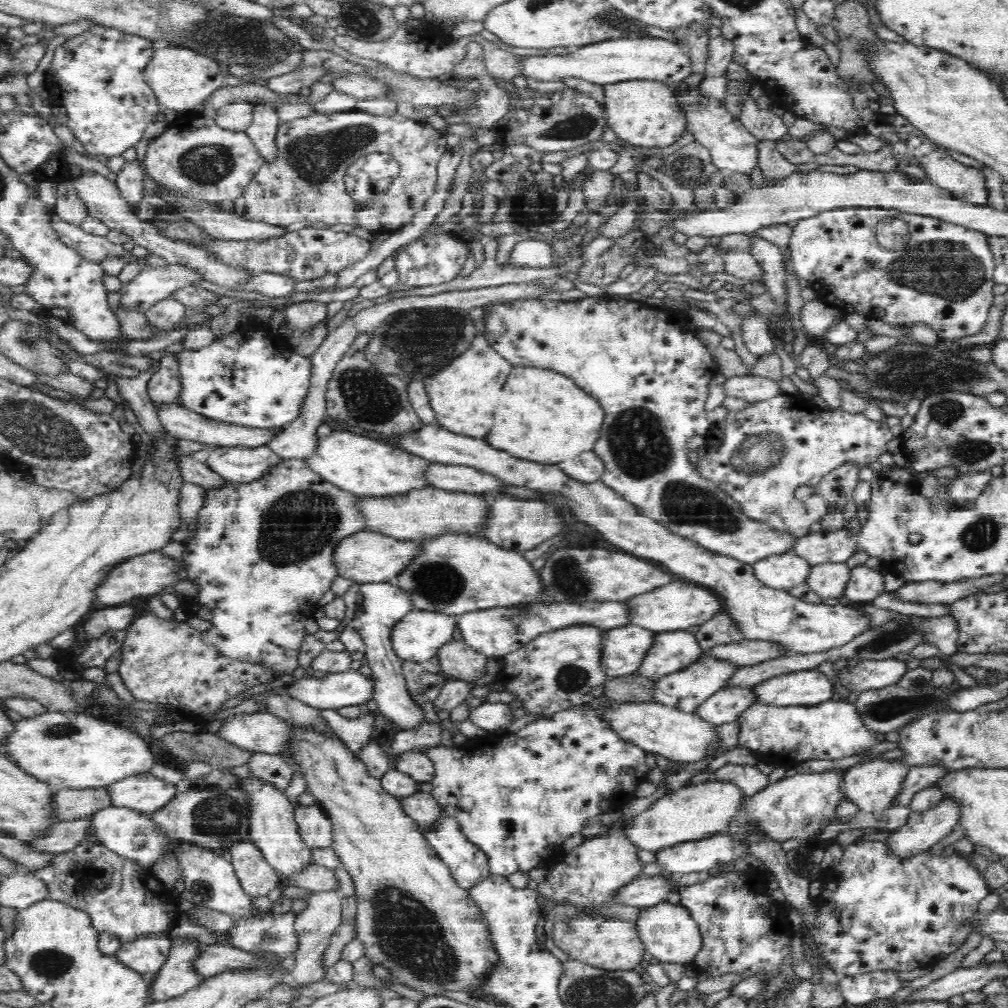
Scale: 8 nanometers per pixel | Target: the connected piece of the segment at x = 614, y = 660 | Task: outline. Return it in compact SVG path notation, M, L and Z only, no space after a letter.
M638 624L608 629L604 642L603 667L607 677L625 676L639 670L654 648L659 633Z

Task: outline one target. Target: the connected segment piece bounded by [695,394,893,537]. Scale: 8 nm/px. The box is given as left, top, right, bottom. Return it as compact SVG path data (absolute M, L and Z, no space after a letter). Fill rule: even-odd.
M782 394L782 396L775 396L774 399L758 401L752 408L748 408L748 410L731 411L724 420L713 423L710 430L704 434L705 444L701 453L695 457L695 463L702 479L720 488L720 490L724 491L732 500L735 500L741 506L742 512L746 514L746 516L754 520L761 520L766 524L771 524L772 527L780 530L789 530L790 532L796 533L799 537L802 537L810 533L814 527L817 527L818 520L826 514L827 504L817 491L811 494L809 498L806 498L806 500L798 500L798 498L796 498L796 488L800 488L800 486L816 488L820 480L822 480L822 476L834 470L844 461L856 459L858 466L866 466L870 462L877 460L879 454L882 451L886 451L885 444L893 437L890 428L891 426L887 419L872 419L866 415L865 411L850 412L842 408L836 408L834 411L826 411L818 407L818 405L815 405L812 400L804 399L800 394Z

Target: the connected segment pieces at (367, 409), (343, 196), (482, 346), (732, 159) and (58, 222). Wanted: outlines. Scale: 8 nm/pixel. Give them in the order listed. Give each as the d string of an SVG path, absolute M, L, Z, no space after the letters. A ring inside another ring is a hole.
M367 332L358 333L353 338L353 344L348 352L336 361L332 378L327 382L328 386L325 388L326 414L340 417L340 423L344 423L344 431L367 437L382 433L396 435L399 432L419 427L422 422L408 398L407 384L398 377L380 376L376 370L376 365L372 364L372 361L369 361L364 355L364 350L369 341L370 336Z
M359 109L330 112L324 114L313 111L308 116L300 116L294 120L286 120L278 125L275 139L275 155L264 160L260 165L256 176L242 189L240 197L234 201L233 212L246 219L261 221L271 226L286 226L297 222L309 224L324 222L327 225L344 224L363 228L370 232L378 232L380 228L388 231L390 226L406 224L412 220L416 212L420 212L426 204L426 200L436 192L437 166L440 159L448 152L445 133L442 133L429 124L417 122L410 118L396 114L393 116L381 116L371 114ZM373 152L383 152L392 155L400 165L401 172L398 181L392 184L392 196L394 206L374 206L364 208L366 204L360 204L348 196L344 178L348 168L360 158Z
M478 334L472 345L444 372L424 382L430 404L436 416L434 422L452 432L486 438L494 428L494 412L498 410L498 394L512 372L512 362L491 348L483 334Z
M682 82L666 84L671 89L676 106L682 111L687 124L687 132L693 136L693 141L706 147L711 154L712 161L726 174L733 172L749 173L757 164L757 139L752 132L748 132L740 122L740 117L732 116L724 105L724 98L708 96L703 89Z
M48 209L47 214L50 230L56 235L56 239L74 249L85 260L102 263L107 258L120 258L126 265L136 264L139 274L151 268L148 258L126 250L122 244L111 242L105 235L92 234L81 226L64 221L54 209Z

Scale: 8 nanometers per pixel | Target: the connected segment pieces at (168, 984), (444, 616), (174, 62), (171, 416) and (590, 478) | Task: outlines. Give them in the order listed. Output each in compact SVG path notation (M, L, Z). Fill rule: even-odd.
M172 938L168 960L151 984L152 1000L172 1000L202 986L207 978L199 973L197 964L203 952L196 938Z
M412 609L392 632L392 643L401 659L418 662L436 655L440 648L454 641L458 615L432 609Z
M165 47L154 52L152 60L144 69L144 78L155 94L164 115L199 110L208 97L226 84L220 73L220 65L187 48Z
M168 406L163 410L158 411L160 413L160 420L164 423L164 426L168 431L172 432L172 435L179 436L181 439L193 440L194 442L200 442L209 447L250 447L256 448L269 444L278 436L281 432L286 430L288 424L281 427L249 427L236 423L227 423L226 421L216 420L208 418L207 416L198 414L193 410L186 409L184 406Z
M594 450L582 452L580 456L564 460L556 464L569 478L584 482L594 483L601 481L605 471L604 460Z

